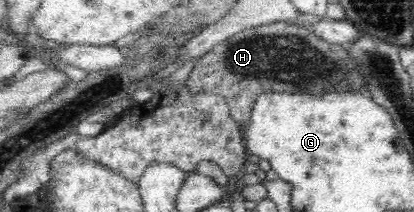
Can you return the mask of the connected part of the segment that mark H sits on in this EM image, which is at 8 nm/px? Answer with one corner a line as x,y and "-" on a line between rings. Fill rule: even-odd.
292,20
249,28
215,45
196,61
194,71
190,72
189,91
194,92
194,95
198,95
199,92
212,92
214,95
225,96
230,115
242,127
242,131
249,124
251,107
262,92
298,91
298,87
326,87
326,83
330,83
330,87
338,87
338,83
354,83
354,87
358,89
348,91
367,91
367,87
362,87
366,85
366,80
358,74
357,66
354,66
353,59
344,46
320,39
307,25
289,25
288,21

